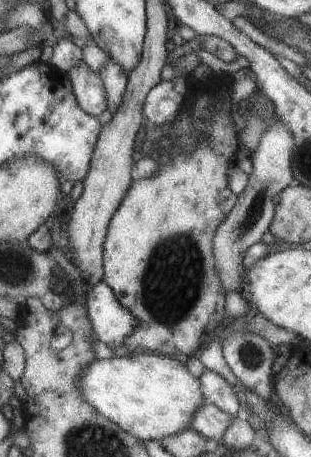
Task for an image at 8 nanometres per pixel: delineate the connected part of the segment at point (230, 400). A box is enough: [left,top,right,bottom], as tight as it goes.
[199,369,243,416]

